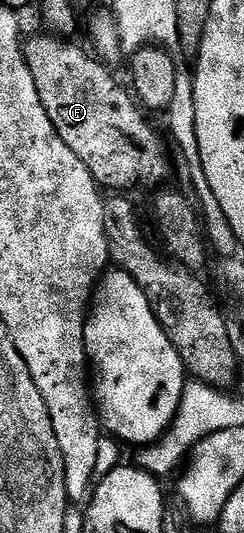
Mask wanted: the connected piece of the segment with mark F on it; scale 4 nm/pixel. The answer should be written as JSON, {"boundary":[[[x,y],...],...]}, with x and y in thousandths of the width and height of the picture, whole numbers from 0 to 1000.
{"boundary":[[[193,64],[193,66],[160,66],[148,69],[148,73],[115,71],[102,81],[102,101],[111,105],[111,120],[119,122],[119,129],[135,137],[135,152],[152,152],[152,174],[168,174],[168,197],[184,197],[184,212],[201,212],[201,227],[217,227],[217,242],[234,242],[234,250],[250,257],[250,265],[266,265],[266,272],[283,272],[283,280],[299,280],[299,287],[316,287],[316,295],[332,295],[332,302],[348,302],[348,310],[365,317],[365,325],[381,325],[381,332],[389,334],[393,343],[406,345],[410,353],[422,353],[422,355],[520,355],[520,353],[504,353],[504,351],[553,351],[566,347],[566,343],[574,343],[574,347],[586,351],[635,351],[639,349],[635,353],[648,353],[656,347],[668,347],[668,345],[648,347],[648,343],[676,341],[684,336],[684,326],[693,326],[701,321],[701,306],[693,300],[684,300],[684,276],[676,270],[668,270],[664,257],[652,255],[643,248],[635,248],[631,235],[619,233],[615,227],[598,223],[598,220],[607,221],[607,218],[594,214],[590,203],[582,199],[574,199],[574,195],[561,191],[549,176],[541,176],[541,173],[533,169],[525,169],[525,165],[516,161],[508,161],[508,158],[504,158],[504,163],[508,163],[504,165],[500,159],[488,158],[480,150],[471,150],[471,141],[463,135],[455,135],[467,131],[459,131],[459,128],[451,124],[443,124],[443,120],[418,116],[402,109],[393,109],[393,105],[385,101],[361,99],[361,103],[352,103],[352,99],[340,98],[332,90],[287,88],[287,84],[275,83],[287,79],[262,77],[254,71],[242,71],[242,69],[213,69],[205,64]]]}

